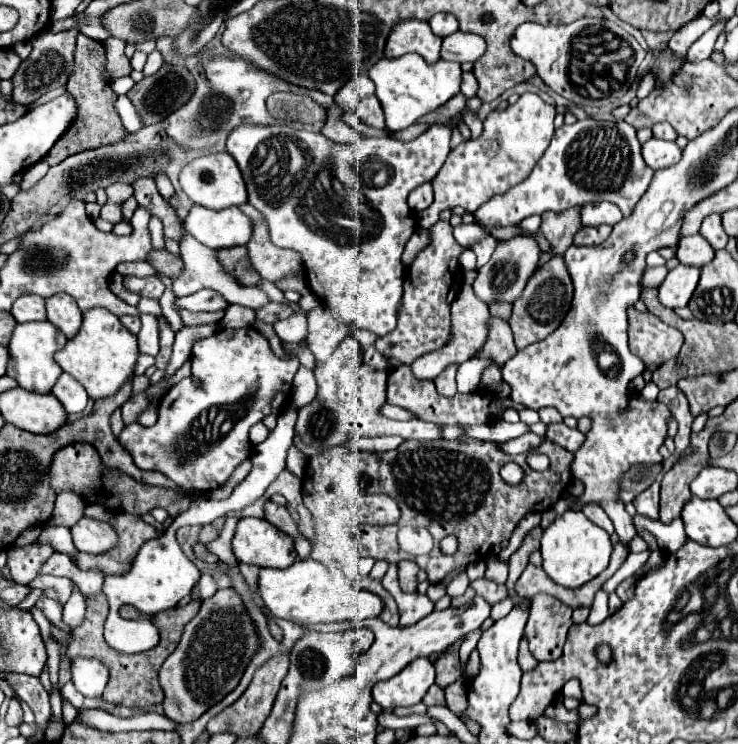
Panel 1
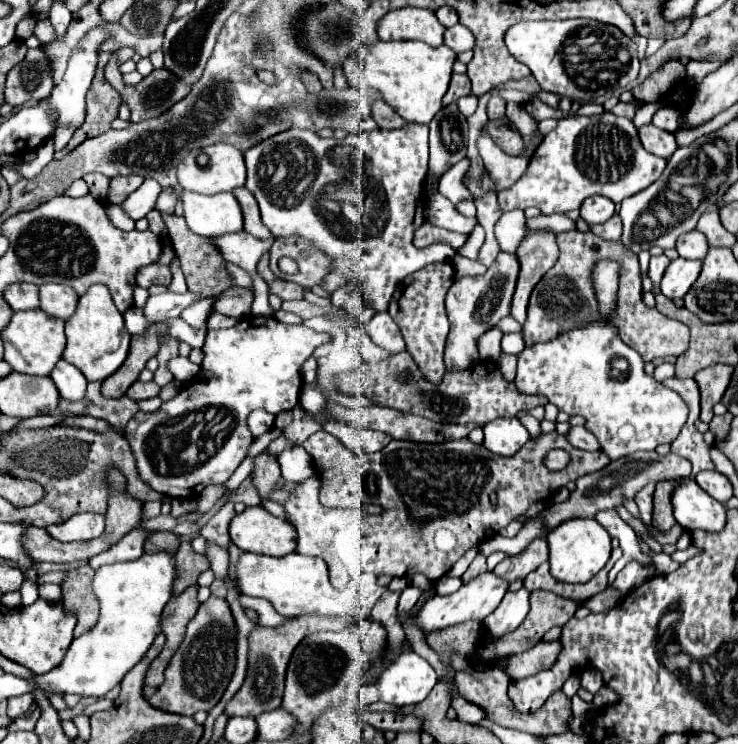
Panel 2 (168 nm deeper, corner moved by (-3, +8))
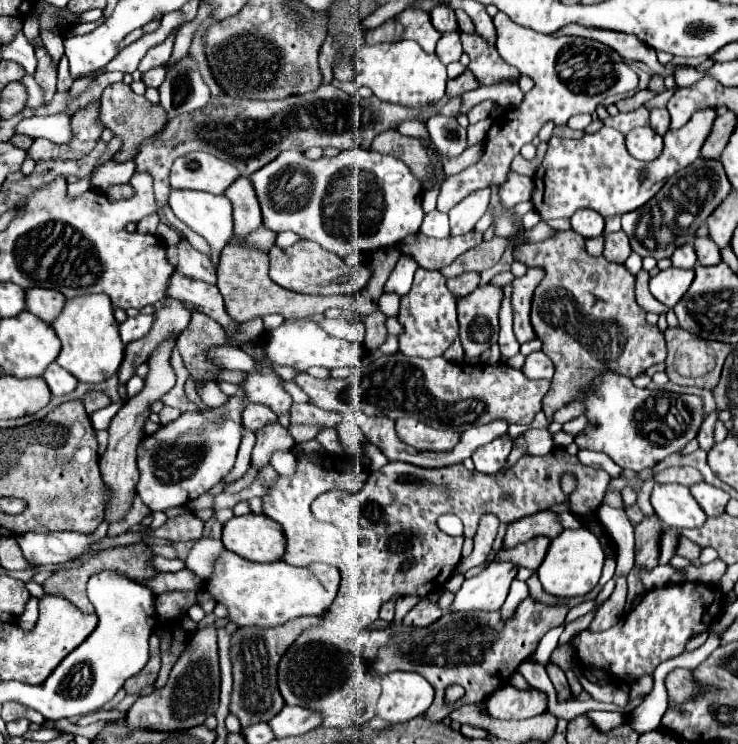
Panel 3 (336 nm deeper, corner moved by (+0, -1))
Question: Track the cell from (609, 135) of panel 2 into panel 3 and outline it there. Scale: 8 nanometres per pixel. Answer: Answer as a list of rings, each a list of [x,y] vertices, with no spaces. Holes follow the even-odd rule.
[[[705,107],[693,113],[689,123],[667,131],[663,137],[665,149],[655,161],[637,161],[625,147],[625,135],[613,127],[603,127],[593,135],[581,139],[551,137],[541,167],[535,173],[535,189],[531,193],[533,209],[541,221],[571,217],[579,209],[593,209],[603,217],[623,215],[645,205],[673,173],[681,171],[699,157],[699,151],[709,137],[717,111]]]

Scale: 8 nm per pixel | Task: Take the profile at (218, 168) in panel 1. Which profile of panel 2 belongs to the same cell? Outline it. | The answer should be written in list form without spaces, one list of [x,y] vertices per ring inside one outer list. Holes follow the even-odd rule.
[[[212,144],[206,148],[192,150],[178,166],[178,184],[184,190],[200,192],[200,194],[218,194],[232,192],[238,186],[246,184],[246,166],[244,156],[230,144]]]

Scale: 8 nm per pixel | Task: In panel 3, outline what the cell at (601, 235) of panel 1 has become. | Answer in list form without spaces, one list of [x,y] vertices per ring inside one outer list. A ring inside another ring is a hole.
[[[623,231],[617,233],[609,233],[603,235],[605,237],[605,251],[603,257],[609,261],[621,261],[625,263],[625,259],[631,255],[631,247],[629,247],[629,237]]]

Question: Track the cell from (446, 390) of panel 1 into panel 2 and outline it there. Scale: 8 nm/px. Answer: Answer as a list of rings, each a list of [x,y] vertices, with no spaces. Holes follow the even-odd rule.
[[[500,252],[496,262],[482,276],[456,278],[446,296],[446,310],[450,318],[450,336],[444,352],[444,362],[450,370],[462,370],[476,364],[478,358],[478,338],[496,326],[504,316],[510,314],[510,302],[518,278],[518,258],[514,254]]]

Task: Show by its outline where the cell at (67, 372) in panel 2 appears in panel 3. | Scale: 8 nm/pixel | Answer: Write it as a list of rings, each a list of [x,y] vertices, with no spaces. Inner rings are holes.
[[[51,363],[51,365],[47,367],[43,379],[47,381],[51,393],[57,395],[57,397],[69,395],[69,393],[73,393],[75,387],[77,387],[77,379],[75,379],[69,371],[65,371],[63,367],[59,367],[57,363]]]

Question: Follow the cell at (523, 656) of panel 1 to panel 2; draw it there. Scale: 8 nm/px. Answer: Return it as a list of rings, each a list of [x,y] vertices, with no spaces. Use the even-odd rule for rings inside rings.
[[[538,642],[536,646],[532,646],[532,650],[510,656],[508,664],[506,664],[506,672],[512,680],[520,680],[520,678],[538,674],[542,670],[552,668],[558,654],[560,654],[558,642]]]

